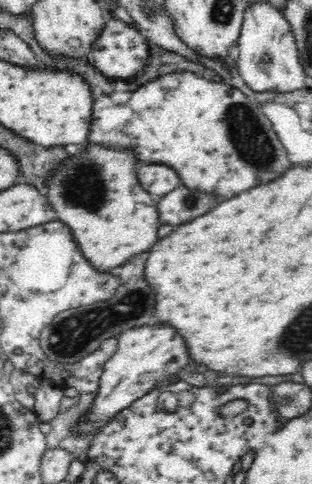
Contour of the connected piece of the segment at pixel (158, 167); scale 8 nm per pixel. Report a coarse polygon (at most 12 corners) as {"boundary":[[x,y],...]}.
{"boundary":[[148,162],[142,184],[158,198],[183,184],[173,166]]}

